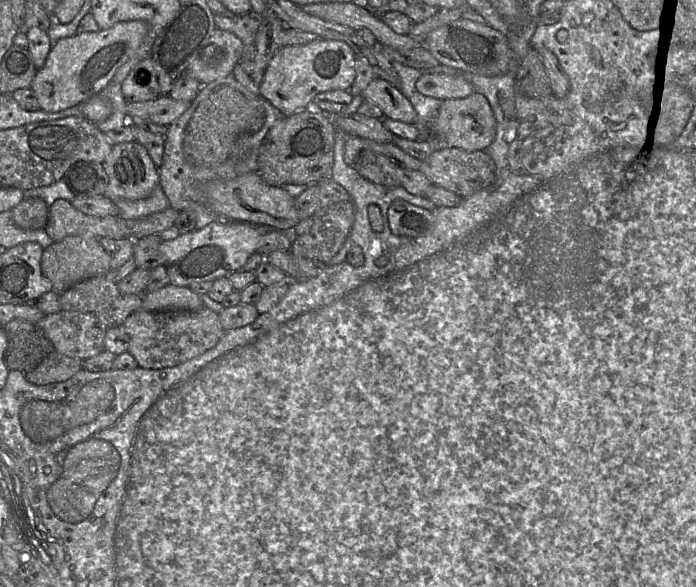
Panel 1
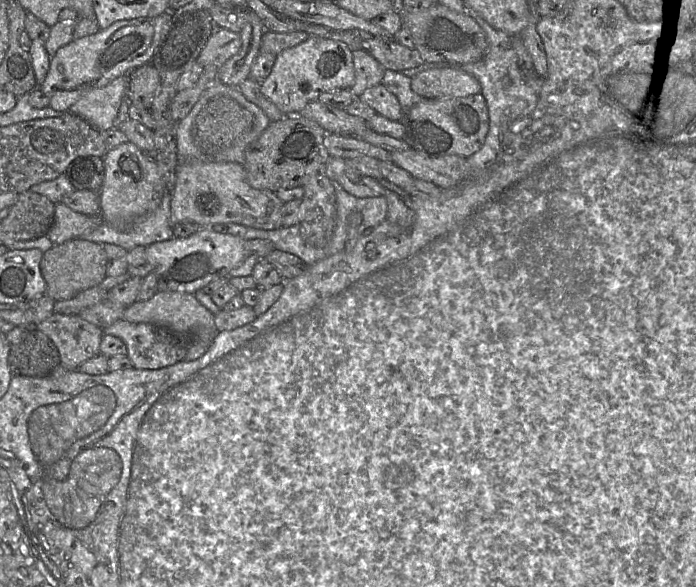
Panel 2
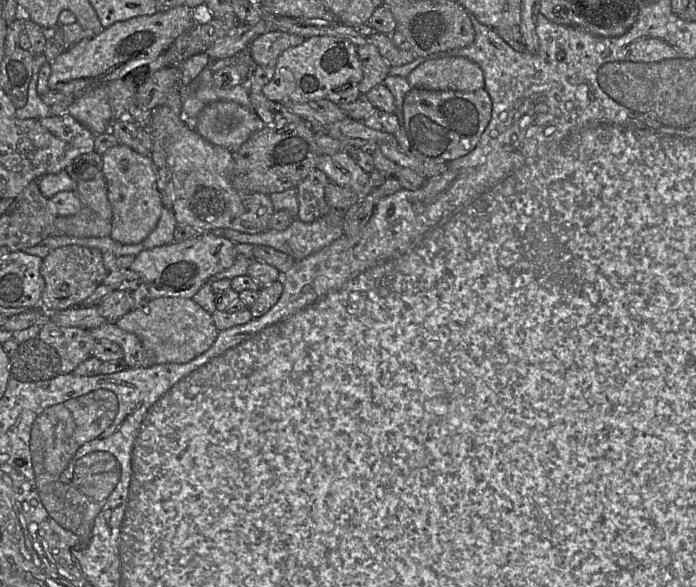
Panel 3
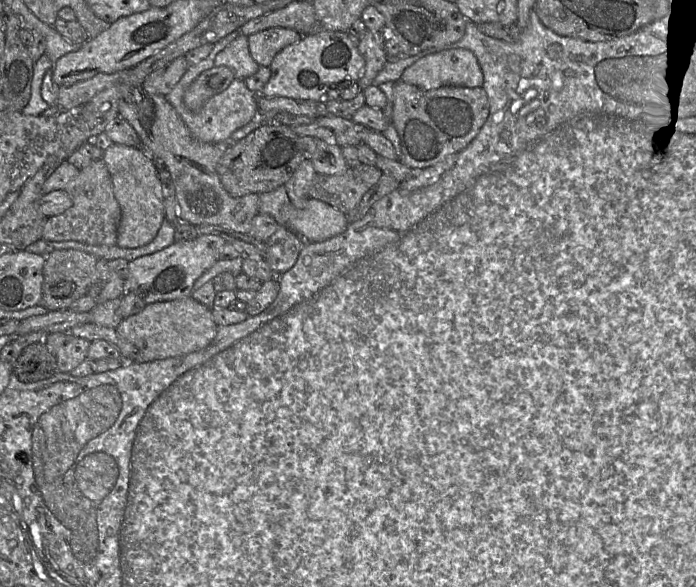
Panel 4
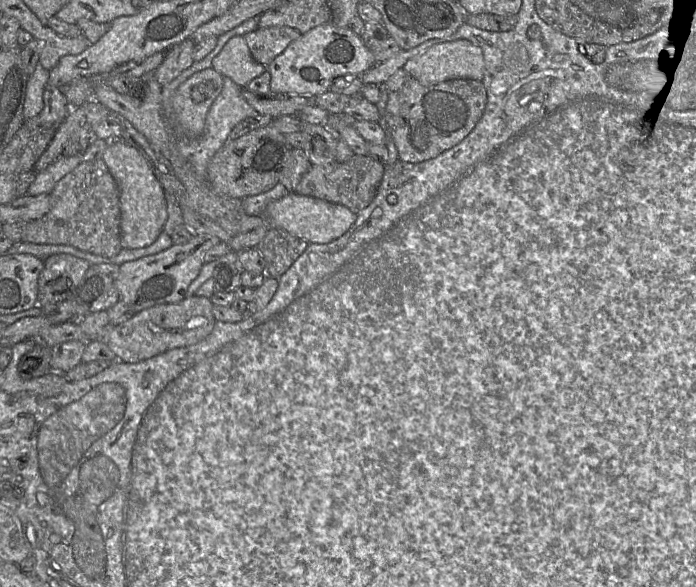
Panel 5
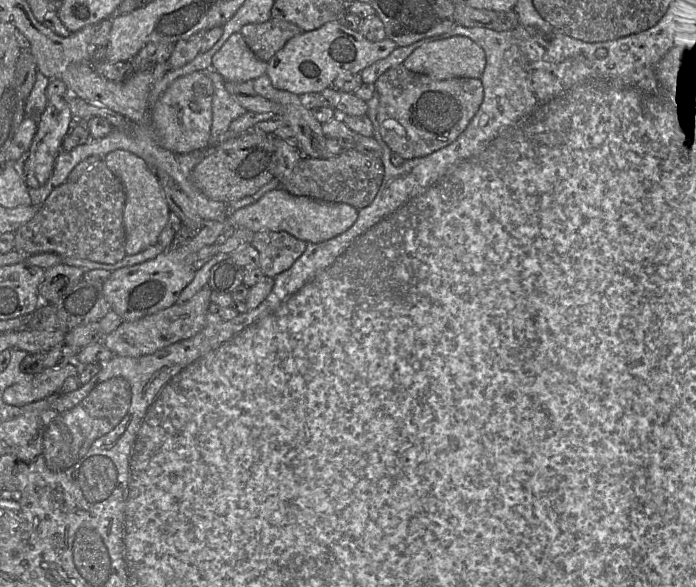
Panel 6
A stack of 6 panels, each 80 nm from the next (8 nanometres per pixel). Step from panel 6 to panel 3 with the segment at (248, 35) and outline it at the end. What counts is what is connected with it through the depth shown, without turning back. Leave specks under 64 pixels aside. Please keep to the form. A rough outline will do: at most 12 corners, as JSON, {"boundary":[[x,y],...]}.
{"boundary":[[272,30],[253,39],[256,65],[275,67],[302,36]]}

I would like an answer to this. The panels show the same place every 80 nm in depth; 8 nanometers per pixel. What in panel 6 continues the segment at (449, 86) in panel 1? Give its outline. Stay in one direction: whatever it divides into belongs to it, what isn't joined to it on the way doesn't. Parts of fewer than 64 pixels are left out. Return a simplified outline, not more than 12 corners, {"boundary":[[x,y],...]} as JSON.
{"boundary":[[454,36],[417,48],[408,70],[435,80],[480,78],[484,50]]}

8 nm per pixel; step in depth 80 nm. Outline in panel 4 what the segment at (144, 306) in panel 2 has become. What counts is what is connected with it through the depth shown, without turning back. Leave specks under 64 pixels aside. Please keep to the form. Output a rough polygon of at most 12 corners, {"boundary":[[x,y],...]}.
{"boundary":[[191,296],[146,304],[116,327],[134,362],[202,350],[218,325]]}

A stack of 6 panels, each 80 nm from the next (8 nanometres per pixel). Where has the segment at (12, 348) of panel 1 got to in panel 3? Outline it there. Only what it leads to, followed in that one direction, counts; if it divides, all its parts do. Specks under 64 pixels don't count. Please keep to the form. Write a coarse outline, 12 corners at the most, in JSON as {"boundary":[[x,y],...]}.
{"boundary":[[39,337],[18,345],[10,373],[21,382],[61,372],[54,347]]}

